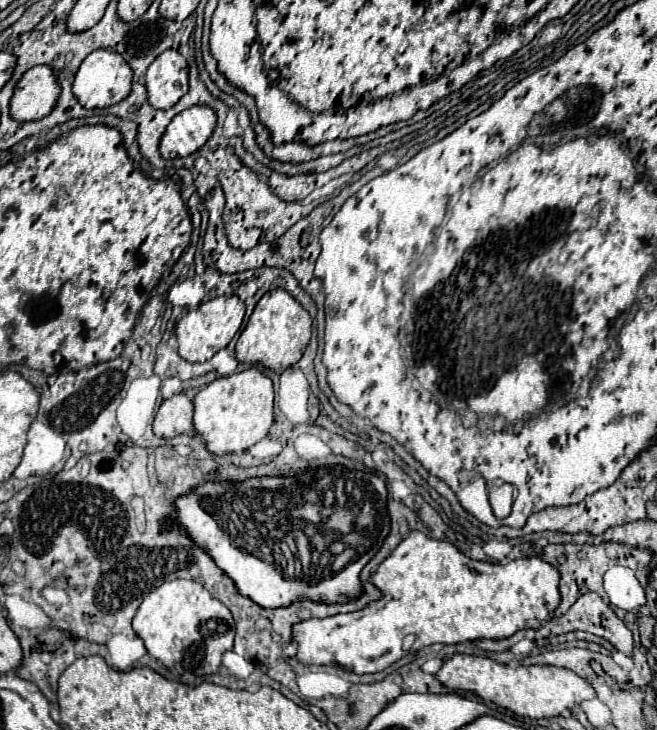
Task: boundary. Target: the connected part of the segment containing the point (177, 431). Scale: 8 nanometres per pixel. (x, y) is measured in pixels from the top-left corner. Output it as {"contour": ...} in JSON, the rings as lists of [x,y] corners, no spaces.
{"contour":[[[175,393],[171,399],[165,399],[157,411],[153,431],[157,437],[175,437],[193,429],[193,399],[187,393]]]}

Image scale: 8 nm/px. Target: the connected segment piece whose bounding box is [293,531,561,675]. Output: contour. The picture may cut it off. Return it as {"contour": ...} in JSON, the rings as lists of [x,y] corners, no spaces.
{"contour":[[[411,531],[401,543],[399,547],[389,555],[389,559],[385,559],[377,573],[373,575],[373,583],[383,591],[383,599],[367,605],[363,611],[357,611],[357,613],[341,613],[341,615],[335,615],[335,617],[327,617],[327,619],[309,619],[309,621],[303,621],[303,623],[297,623],[293,627],[293,641],[297,643],[297,657],[301,663],[309,663],[309,665],[339,665],[339,667],[345,667],[345,669],[351,669],[355,673],[377,673],[377,671],[383,671],[387,669],[391,663],[395,663],[397,659],[403,657],[403,637],[409,635],[409,633],[415,633],[417,635],[417,643],[413,645],[413,649],[421,649],[421,647],[427,647],[427,645],[433,645],[433,643],[465,643],[465,641],[477,641],[477,639],[507,639],[511,637],[513,633],[521,631],[521,629],[539,629],[543,625],[543,621],[547,621],[553,611],[559,607],[561,603],[561,595],[559,595],[559,579],[561,579],[561,573],[557,567],[553,567],[551,563],[539,559],[539,557],[525,557],[525,559],[515,559],[515,561],[509,561],[507,565],[499,565],[499,563],[487,563],[487,561],[475,561],[475,559],[469,559],[467,555],[463,555],[453,543],[449,541],[441,541],[441,539],[431,539],[427,537],[425,533],[421,531]]]}

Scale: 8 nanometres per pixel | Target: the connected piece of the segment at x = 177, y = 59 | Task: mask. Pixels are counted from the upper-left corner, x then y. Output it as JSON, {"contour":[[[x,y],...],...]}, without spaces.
{"contour":[[[175,49],[163,51],[145,73],[145,89],[155,109],[171,109],[187,87],[187,61]]]}

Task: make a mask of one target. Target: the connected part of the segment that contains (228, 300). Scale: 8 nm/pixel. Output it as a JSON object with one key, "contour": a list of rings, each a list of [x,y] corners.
{"contour":[[[215,297],[207,303],[201,303],[197,309],[189,311],[175,327],[177,337],[177,351],[189,363],[203,363],[209,361],[219,349],[227,347],[227,343],[235,337],[245,317],[245,303],[237,297]]]}

